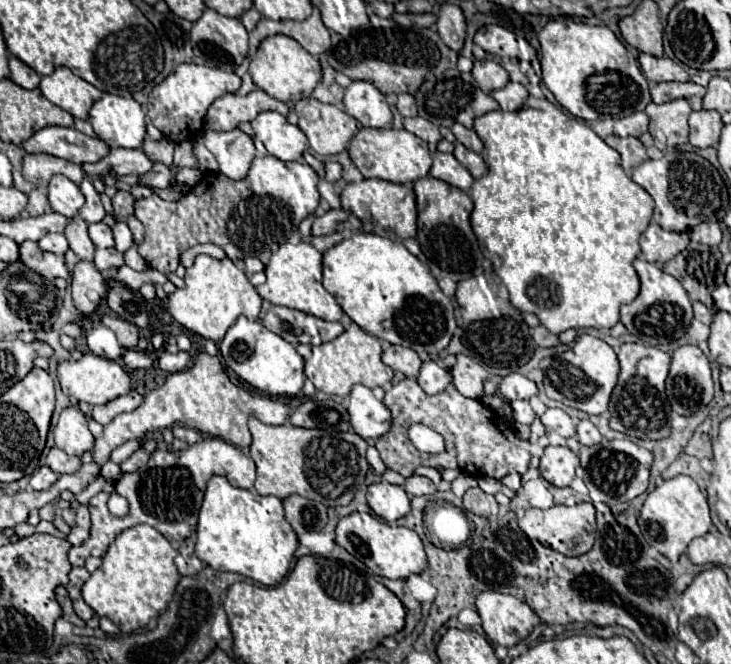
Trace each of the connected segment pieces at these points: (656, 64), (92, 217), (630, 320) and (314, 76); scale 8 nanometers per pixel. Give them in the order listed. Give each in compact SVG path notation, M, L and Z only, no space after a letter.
M640 54L638 62L640 62L644 76L652 82L670 82L670 80L688 82L690 80L686 70L682 70L674 60L666 58L666 56L656 58L650 54Z
M86 178L82 184L80 184L80 190L82 194L86 196L86 204L80 208L80 218L86 220L88 224L92 222L102 222L102 218L106 216L104 208L102 208L102 202L100 202L100 196L96 192L96 188L92 186L92 182Z
M640 256L634 260L634 270L640 278L640 294L634 302L620 308L620 322L626 326L630 334L638 336L650 346L662 346L682 338L692 320L692 304L682 284L674 276L666 274L664 270L656 268Z
M284 34L270 36L262 40L254 60L250 62L250 76L254 84L280 102L298 102L302 98L310 98L316 84L322 80L322 68L316 56L308 54L294 38L286 38Z

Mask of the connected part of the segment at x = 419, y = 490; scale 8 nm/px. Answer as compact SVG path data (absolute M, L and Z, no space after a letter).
M410 476L406 480L406 486L404 490L408 492L408 496L432 496L436 492L436 486L432 484L430 478L426 476Z

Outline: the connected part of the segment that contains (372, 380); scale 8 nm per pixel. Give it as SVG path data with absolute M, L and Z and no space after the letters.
M354 322L350 324L348 330L344 330L338 338L324 342L320 346L304 346L300 344L298 354L304 358L304 372L306 378L324 394L328 396L346 396L350 394L354 384L362 384L368 388L376 386L386 386L392 380L392 368L388 368L382 360L382 346L380 340L368 332L364 332L360 326Z

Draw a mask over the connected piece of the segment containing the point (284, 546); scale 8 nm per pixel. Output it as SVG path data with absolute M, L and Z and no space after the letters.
M224 476L208 480L196 528L196 556L202 562L214 570L242 574L258 584L274 586L288 574L296 548L298 536L284 518L280 498L234 488Z

